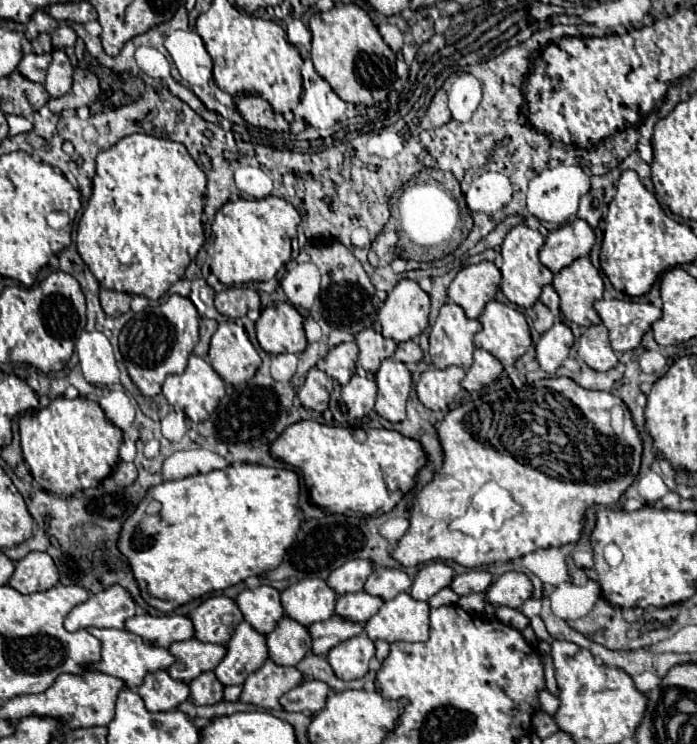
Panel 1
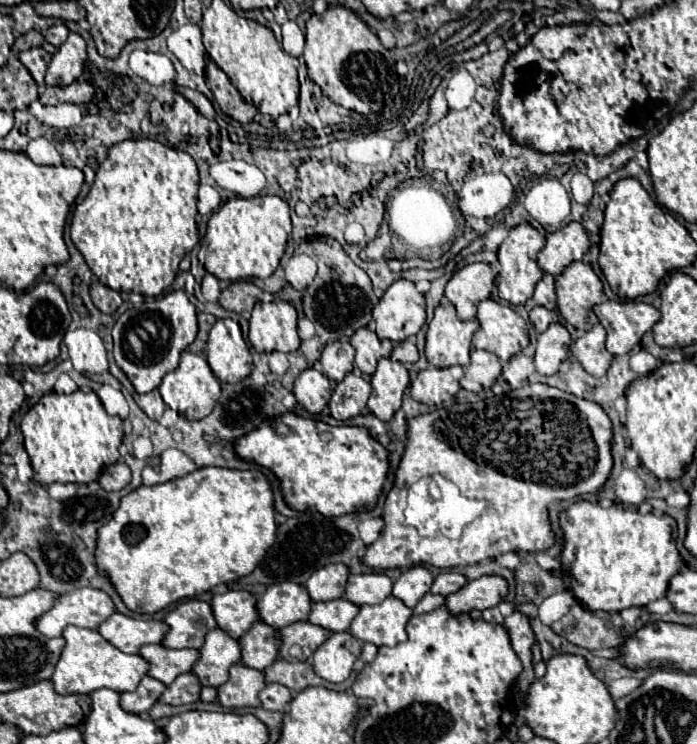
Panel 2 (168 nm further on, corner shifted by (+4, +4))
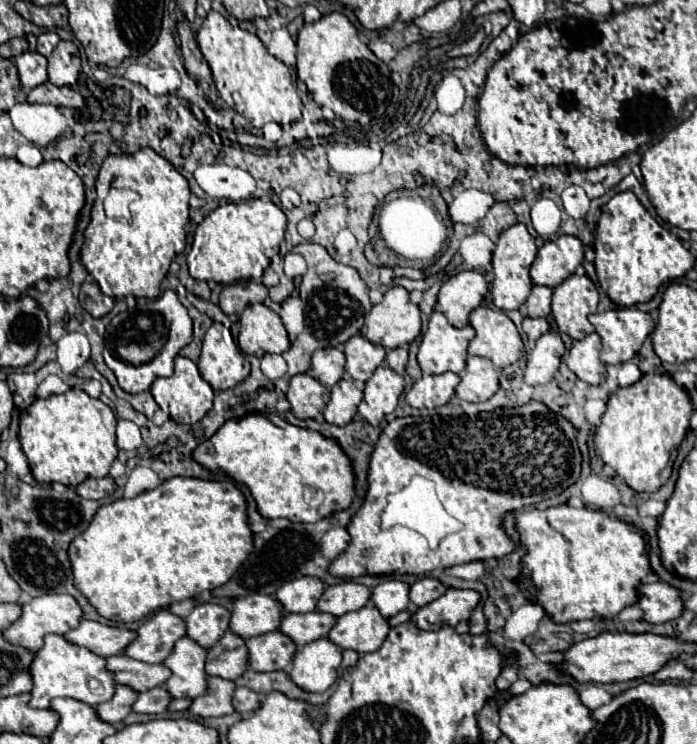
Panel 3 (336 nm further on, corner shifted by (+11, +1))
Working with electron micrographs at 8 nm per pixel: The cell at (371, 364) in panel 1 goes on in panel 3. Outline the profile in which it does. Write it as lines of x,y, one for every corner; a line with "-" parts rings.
358,334
344,344
344,354
346,354
346,372
356,382
366,382
372,376
372,372
382,364
386,350
378,344
368,342
368,338

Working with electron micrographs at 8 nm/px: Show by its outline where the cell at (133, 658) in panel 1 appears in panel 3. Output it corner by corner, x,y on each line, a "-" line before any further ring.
60,634
44,636
44,646
42,650
36,652
36,658
30,670
32,670
32,680
34,680
34,688
30,692
32,708
48,708
50,702
60,696
70,696
90,706
98,706
106,702
108,698
112,698
112,694
116,692
116,680
112,678
112,672
106,668
106,658
92,654
84,646
76,646
68,642

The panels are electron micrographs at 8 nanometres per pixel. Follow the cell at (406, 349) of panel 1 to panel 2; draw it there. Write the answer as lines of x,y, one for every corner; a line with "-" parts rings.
401,341
401,343
395,345
391,359
399,361
399,363
415,363
419,359
419,353
417,353
417,347
411,341

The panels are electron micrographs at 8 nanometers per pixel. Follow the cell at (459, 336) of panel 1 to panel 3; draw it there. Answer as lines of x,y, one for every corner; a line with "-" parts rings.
438,310
432,312
428,330
422,336
418,364
426,374
462,374
468,358
468,342
474,338
472,326
454,328

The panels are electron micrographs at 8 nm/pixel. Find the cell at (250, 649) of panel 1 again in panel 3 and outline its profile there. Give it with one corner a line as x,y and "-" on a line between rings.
188,636
180,638
174,646
174,652
164,660
172,670
172,676
166,680
166,688
172,698
198,698
208,686
208,674
204,670
204,658
208,650
192,642

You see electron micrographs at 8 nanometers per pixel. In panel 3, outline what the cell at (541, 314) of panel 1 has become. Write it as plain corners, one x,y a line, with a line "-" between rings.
524,318
524,320
522,320
522,328
524,328
524,332
528,334
530,344
536,342
538,336
542,336
544,332
550,330
550,326
548,326
548,322
546,322
544,318

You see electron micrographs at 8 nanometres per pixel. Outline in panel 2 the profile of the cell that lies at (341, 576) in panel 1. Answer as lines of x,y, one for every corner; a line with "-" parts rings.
327,565
323,569
317,569
307,581
305,589
313,603
319,601
333,601
343,597
343,587
347,585
349,571
343,565

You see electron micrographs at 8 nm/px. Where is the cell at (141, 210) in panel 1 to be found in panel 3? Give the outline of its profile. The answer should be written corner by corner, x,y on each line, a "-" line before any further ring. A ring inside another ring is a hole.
140,148
136,154
108,154
96,178
96,192
90,224
84,230
80,264
110,298
156,298
170,262
186,247
188,180
152,148
-
110,188
130,188
138,192
140,198
134,202
136,206
132,206
130,220
112,220
106,216
104,198

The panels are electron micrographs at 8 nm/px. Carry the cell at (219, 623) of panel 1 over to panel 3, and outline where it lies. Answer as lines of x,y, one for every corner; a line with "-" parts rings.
168,608
156,612
142,626
138,626
138,638
124,650
126,656
142,662
164,662
172,654
172,646
186,634
184,618
172,614

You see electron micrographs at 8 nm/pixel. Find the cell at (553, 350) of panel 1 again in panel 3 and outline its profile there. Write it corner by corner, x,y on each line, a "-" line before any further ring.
548,330
536,340
534,350
528,354
528,366
524,372
526,384
546,384
558,372
560,358
564,354
564,342
558,332

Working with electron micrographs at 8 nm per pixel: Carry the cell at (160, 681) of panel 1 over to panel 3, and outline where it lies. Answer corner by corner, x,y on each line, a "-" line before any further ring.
116,686
114,698
96,706
96,712
104,722
110,722
116,726
132,712
132,702
136,702
138,696
140,694
136,690
132,690
130,686

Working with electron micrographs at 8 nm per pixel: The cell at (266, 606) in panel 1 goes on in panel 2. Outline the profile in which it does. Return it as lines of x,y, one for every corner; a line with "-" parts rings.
227,591
211,599
211,611
217,627
229,637
239,639
255,623
255,597
247,591

